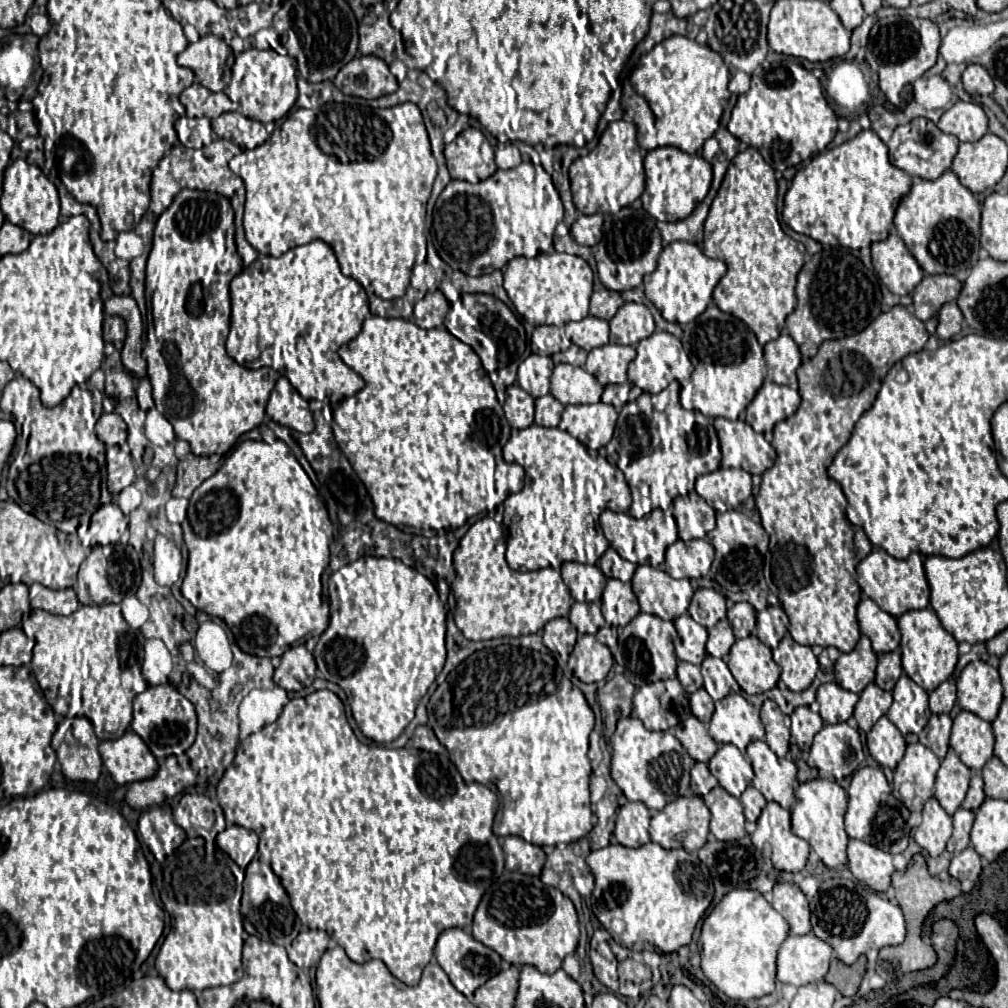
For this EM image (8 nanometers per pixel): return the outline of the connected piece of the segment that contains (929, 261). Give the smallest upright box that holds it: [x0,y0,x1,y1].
[894,170,980,274]

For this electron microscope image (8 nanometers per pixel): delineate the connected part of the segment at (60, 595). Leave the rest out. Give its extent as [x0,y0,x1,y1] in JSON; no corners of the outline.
[30,584,80,614]

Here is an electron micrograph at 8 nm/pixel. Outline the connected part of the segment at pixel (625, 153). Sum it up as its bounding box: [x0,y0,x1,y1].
[570,120,644,214]

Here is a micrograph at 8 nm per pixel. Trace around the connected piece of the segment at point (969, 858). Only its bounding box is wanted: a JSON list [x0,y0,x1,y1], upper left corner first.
[950,846,982,882]

